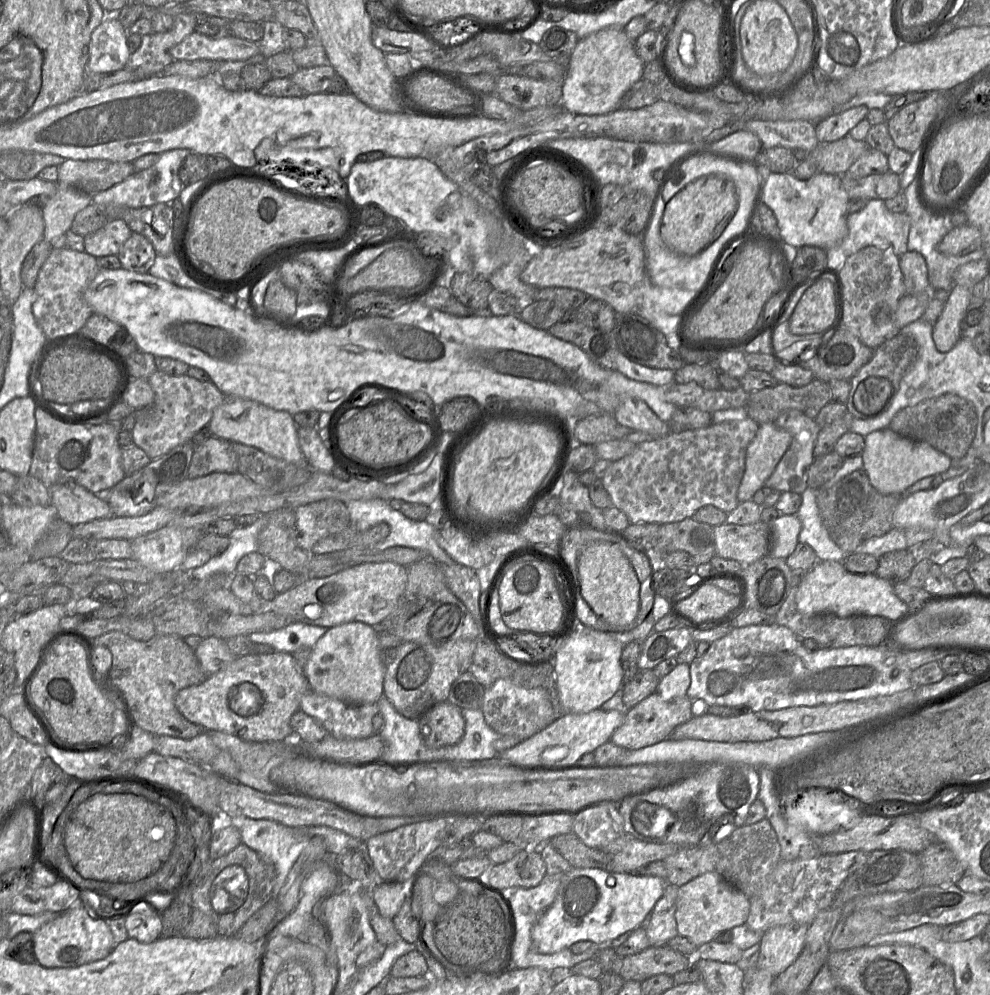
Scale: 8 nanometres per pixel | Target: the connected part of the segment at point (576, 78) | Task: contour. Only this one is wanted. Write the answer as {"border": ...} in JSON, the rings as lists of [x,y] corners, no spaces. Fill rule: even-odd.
{"border":[[[606,28],[580,39],[570,56],[568,70],[562,86],[560,107],[581,115],[604,115],[619,108],[623,95],[640,79],[645,63],[635,50],[635,42],[626,35],[624,28]]]}

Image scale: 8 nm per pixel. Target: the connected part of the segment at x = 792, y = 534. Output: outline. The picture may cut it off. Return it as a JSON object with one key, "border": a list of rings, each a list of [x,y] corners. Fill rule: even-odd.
{"border":[[[796,514],[780,515],[770,527],[770,549],[768,555],[787,559],[799,543],[801,522]]]}

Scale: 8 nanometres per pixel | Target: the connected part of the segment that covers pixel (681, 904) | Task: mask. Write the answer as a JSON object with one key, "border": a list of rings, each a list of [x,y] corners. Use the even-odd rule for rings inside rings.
{"border":[[[706,872],[678,887],[675,919],[678,935],[690,939],[696,947],[713,941],[721,931],[746,923],[751,902],[740,890],[716,872]]]}

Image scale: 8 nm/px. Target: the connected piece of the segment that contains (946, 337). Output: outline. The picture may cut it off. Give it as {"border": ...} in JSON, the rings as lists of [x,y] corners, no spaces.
{"border":[[[955,285],[939,319],[933,324],[933,341],[942,353],[950,351],[961,339],[960,324],[971,302],[971,290]]]}

